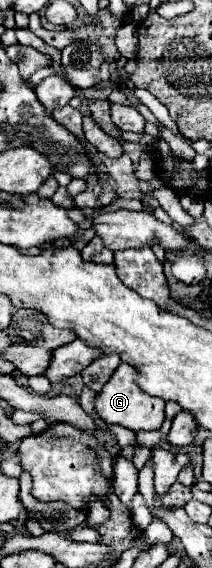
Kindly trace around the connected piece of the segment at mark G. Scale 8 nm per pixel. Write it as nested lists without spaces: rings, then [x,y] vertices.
[[[121,363],[117,367],[117,371],[113,373],[113,377],[109,379],[109,383],[97,393],[93,405],[95,405],[95,413],[99,419],[103,419],[107,425],[121,425],[127,427],[131,431],[155,431],[163,425],[165,415],[163,415],[163,407],[165,401],[147,395],[145,391],[139,389],[139,385],[135,383],[137,371],[125,363]]]

